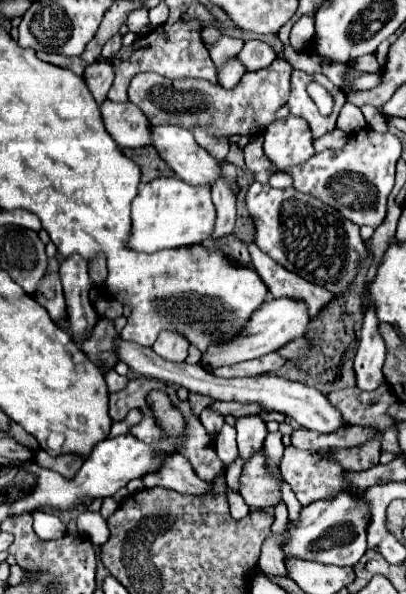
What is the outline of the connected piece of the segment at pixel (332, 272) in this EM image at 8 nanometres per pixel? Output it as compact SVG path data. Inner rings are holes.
M257 181L249 187L245 203L247 203L249 215L255 221L257 247L263 253L267 253L271 259L275 259L279 265L283 265L285 269L297 273L299 277L303 277L311 283L325 287L331 293L345 291L349 287L349 283L355 279L359 261L365 257L365 243L359 235L359 225L345 219L335 207L327 207L319 199L305 195L305 193L299 193L295 187L273 189L271 185L261 185Z

